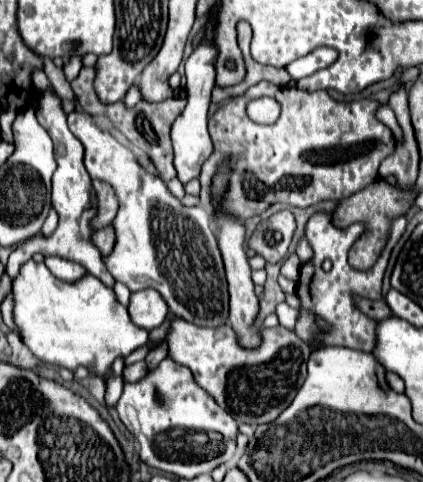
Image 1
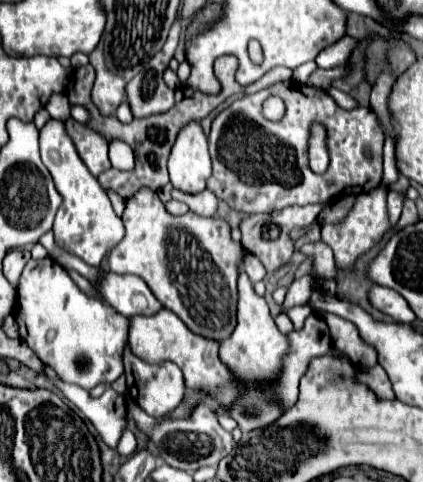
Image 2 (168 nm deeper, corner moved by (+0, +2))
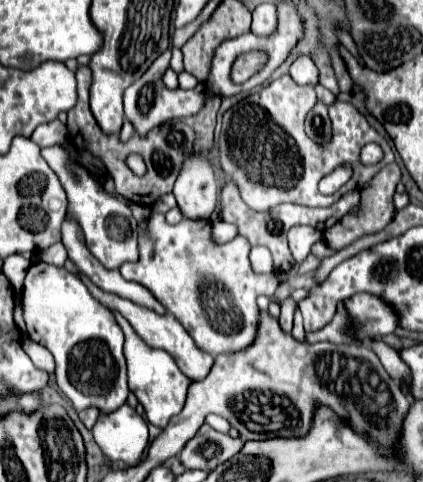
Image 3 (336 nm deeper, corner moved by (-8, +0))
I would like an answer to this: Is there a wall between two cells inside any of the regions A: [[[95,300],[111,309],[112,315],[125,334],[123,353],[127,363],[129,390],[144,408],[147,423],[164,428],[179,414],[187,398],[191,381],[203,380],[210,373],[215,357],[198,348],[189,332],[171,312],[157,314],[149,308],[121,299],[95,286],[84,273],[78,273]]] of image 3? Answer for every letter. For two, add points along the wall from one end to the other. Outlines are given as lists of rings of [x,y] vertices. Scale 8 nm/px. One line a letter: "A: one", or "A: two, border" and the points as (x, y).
A: two, border (111, 310), (118, 311), (150, 347), (163, 349), (190, 381)

